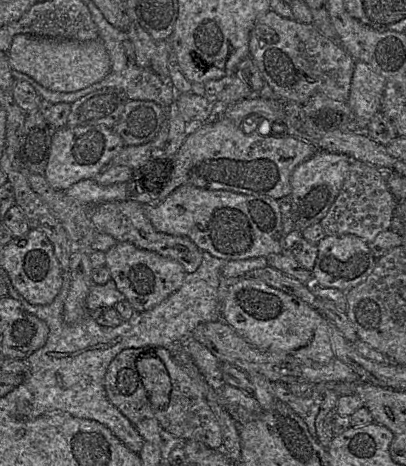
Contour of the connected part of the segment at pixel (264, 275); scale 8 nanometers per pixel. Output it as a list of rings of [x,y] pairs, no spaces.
[[[269,265],[264,268],[252,270],[243,278],[262,281],[273,288],[301,299],[315,308],[317,297],[308,288],[306,283],[302,283]]]

